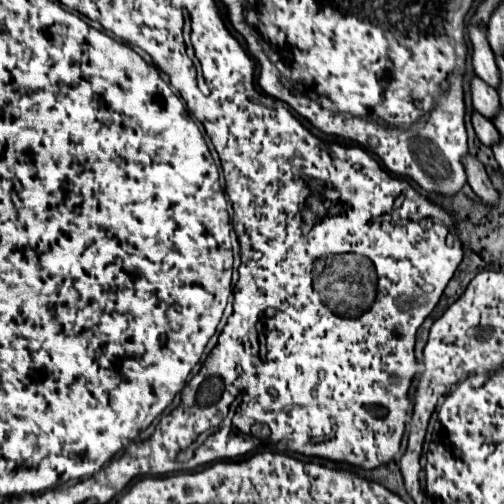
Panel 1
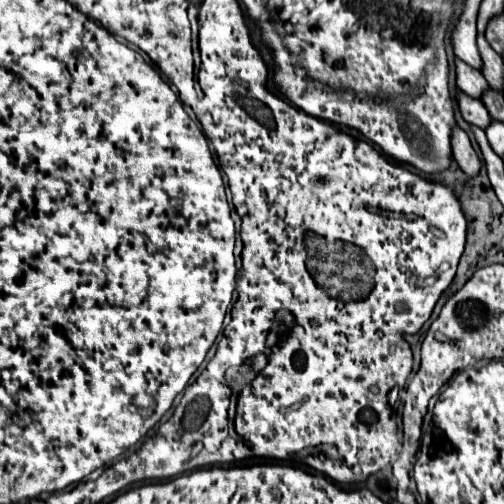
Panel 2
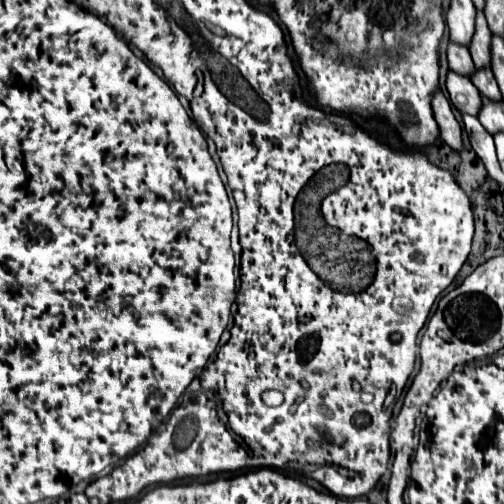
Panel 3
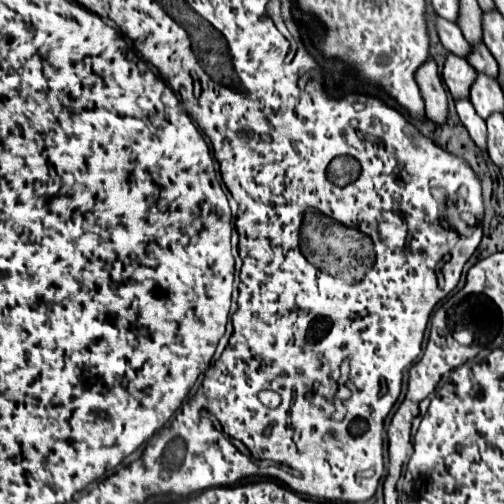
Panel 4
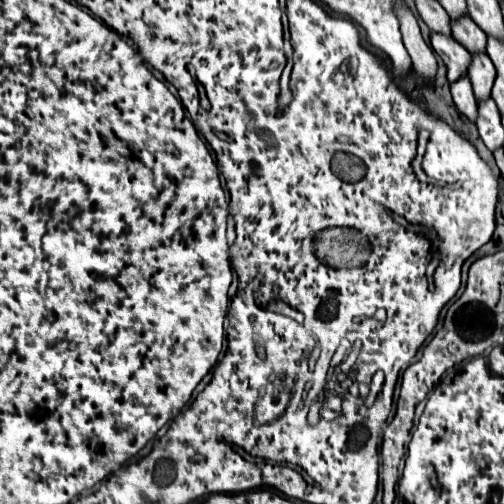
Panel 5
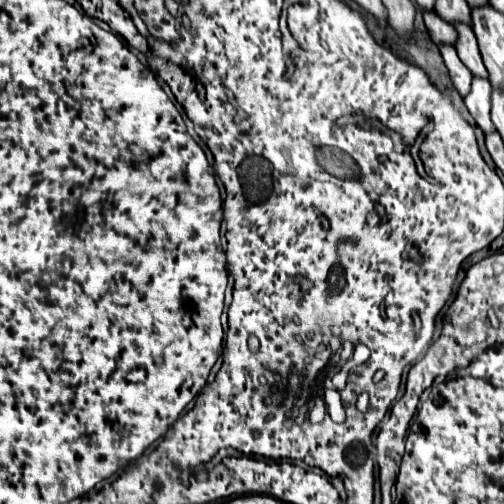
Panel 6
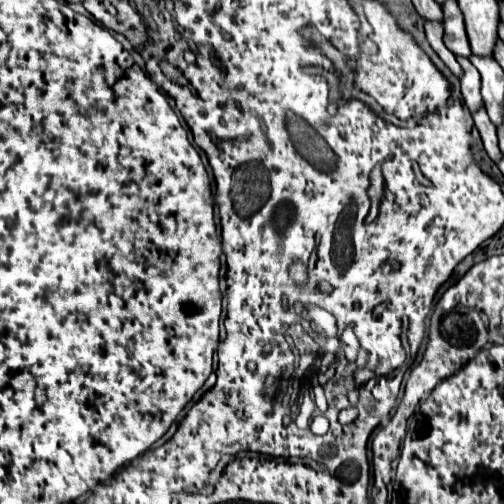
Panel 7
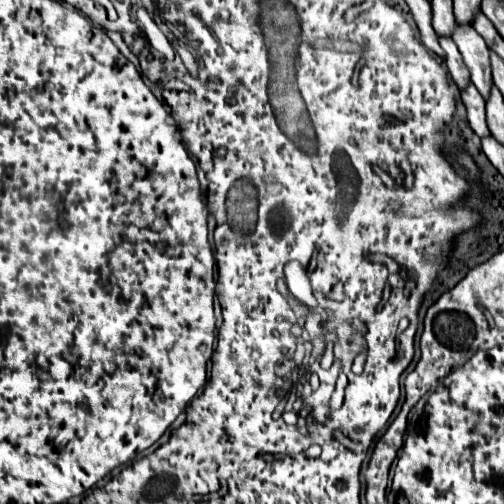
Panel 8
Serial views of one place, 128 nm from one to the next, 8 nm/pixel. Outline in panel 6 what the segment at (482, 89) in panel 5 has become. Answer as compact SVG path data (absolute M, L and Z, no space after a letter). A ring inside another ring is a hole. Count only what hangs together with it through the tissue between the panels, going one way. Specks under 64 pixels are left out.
M456 24L458 30L458 42L456 42L456 50L460 60L464 62L464 66L480 78L488 78L488 70L484 68L478 44L476 44L476 36L472 32L472 28L468 28L466 24Z

